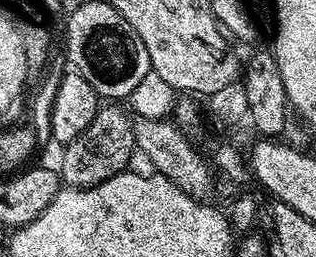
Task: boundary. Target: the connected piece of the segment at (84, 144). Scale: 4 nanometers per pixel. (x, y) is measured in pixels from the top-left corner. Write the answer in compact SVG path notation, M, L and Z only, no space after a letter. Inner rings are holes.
M115 102L104 103L97 110L93 122L81 130L73 142L69 142L62 149L63 157L57 163L57 171L62 183L69 188L92 188L118 172L128 171L131 155L136 155L135 125L132 117L127 117L127 112Z

